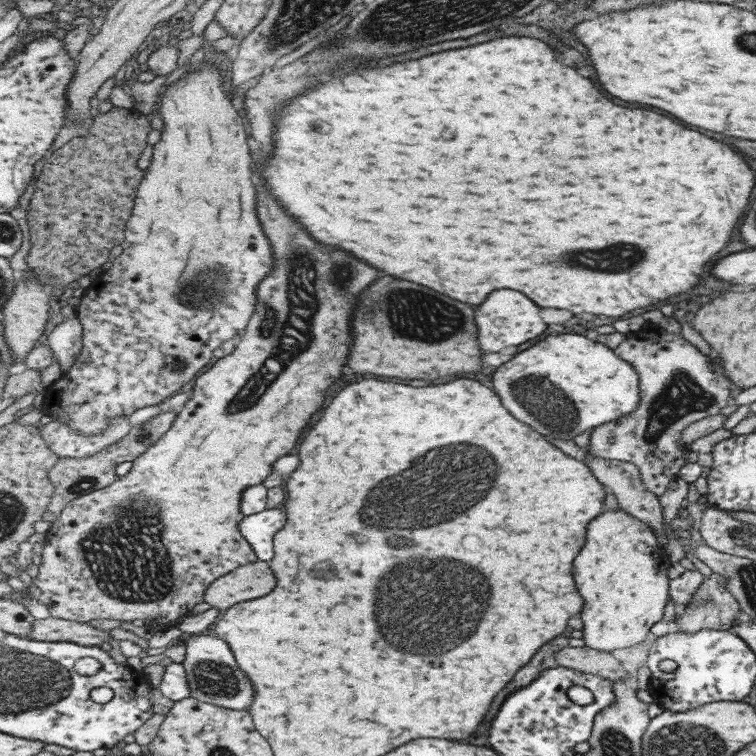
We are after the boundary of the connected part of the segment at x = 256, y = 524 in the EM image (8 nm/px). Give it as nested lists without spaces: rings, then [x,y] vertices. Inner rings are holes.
[[[283,508],[265,509],[263,512],[247,516],[240,524],[240,531],[252,544],[259,561],[269,561],[275,556],[273,538],[287,524],[287,514]]]

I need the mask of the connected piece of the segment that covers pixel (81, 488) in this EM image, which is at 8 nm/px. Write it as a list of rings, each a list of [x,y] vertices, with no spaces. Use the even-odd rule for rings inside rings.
[[[168,410],[154,416],[142,425],[135,425],[127,436],[124,436],[115,444],[107,446],[107,448],[93,456],[85,458],[60,458],[60,462],[50,471],[50,477],[55,485],[56,494],[52,498],[52,503],[48,506],[48,510],[45,511],[43,519],[53,524],[72,500],[79,499],[80,496],[89,494],[91,491],[111,487],[119,477],[117,468],[120,464],[134,461],[136,458],[144,455],[145,452],[171,430],[177,415],[177,412]]]

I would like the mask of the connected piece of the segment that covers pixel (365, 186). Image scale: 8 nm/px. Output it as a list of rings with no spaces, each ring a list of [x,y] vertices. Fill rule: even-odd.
[[[517,36],[445,50],[387,68],[357,70],[349,76],[337,76],[337,80],[317,84],[317,88],[297,96],[293,104],[281,108],[277,114],[277,156],[269,160],[265,178],[277,200],[285,204],[287,212],[295,216],[315,240],[345,248],[385,274],[413,280],[415,284],[429,286],[467,304],[483,304],[493,290],[513,288],[533,296],[541,308],[559,308],[571,314],[603,314],[615,319],[635,308],[693,288],[699,276],[717,258],[717,252],[731,240],[753,188],[753,172],[729,146],[685,130],[655,112],[611,104],[593,82],[561,64],[549,44],[537,38]]]

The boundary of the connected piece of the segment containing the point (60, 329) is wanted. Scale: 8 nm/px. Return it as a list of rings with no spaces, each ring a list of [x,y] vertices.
[[[67,318],[47,337],[48,346],[54,350],[56,362],[60,365],[61,374],[75,364],[84,347],[83,325],[80,318]]]

